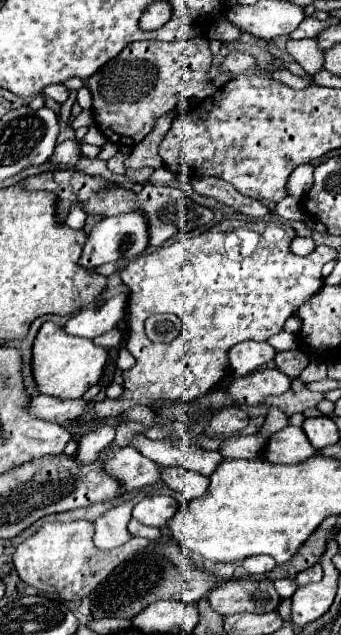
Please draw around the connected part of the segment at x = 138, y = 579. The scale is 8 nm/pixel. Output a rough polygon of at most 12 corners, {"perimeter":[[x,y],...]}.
{"perimeter":[[162,553],[124,561],[90,593],[102,617],[134,619],[162,599],[196,603],[236,577]]}

